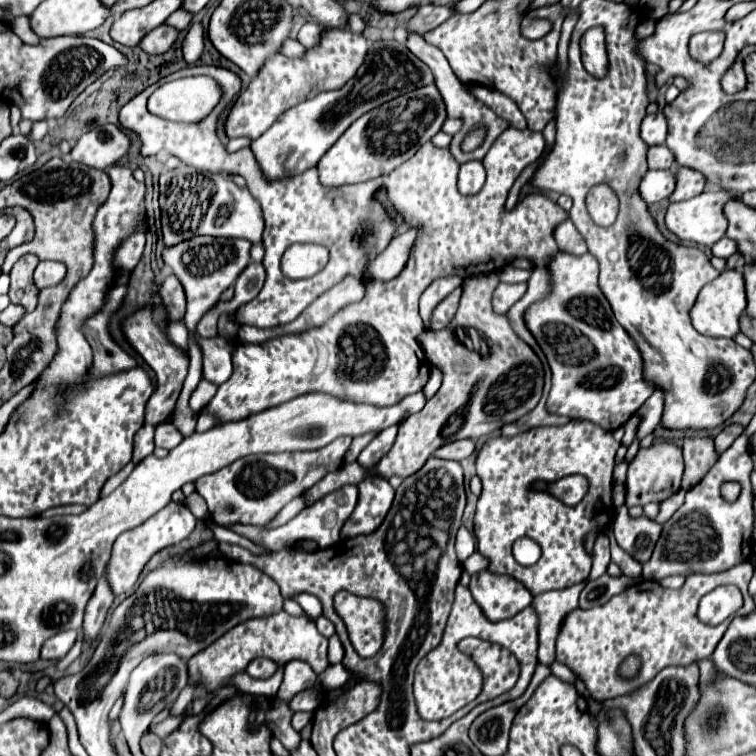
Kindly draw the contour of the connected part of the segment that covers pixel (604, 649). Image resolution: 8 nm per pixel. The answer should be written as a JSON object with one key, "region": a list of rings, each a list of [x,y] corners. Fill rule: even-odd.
{"region":[[[745,561],[717,575],[693,573],[685,579],[685,585],[681,589],[665,589],[659,583],[649,581],[643,583],[643,588],[632,586],[613,596],[605,605],[587,611],[575,609],[565,617],[557,635],[557,661],[565,663],[567,667],[571,667],[573,673],[583,677],[591,697],[596,701],[603,702],[633,693],[669,665],[689,665],[711,657],[727,625],[731,623],[731,616],[717,627],[703,625],[697,619],[699,599],[717,585],[733,583],[741,589],[745,599],[743,607],[735,615],[747,615],[755,611],[753,597],[747,593],[751,575],[753,565]],[[631,653],[641,657],[641,671],[637,679],[621,679],[618,675],[619,663]]]}

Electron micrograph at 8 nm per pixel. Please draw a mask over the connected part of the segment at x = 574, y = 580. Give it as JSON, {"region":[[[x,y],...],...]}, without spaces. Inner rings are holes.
{"region":[[[569,421],[563,427],[535,427],[511,439],[491,437],[477,457],[477,475],[483,481],[483,491],[475,515],[477,551],[489,559],[487,571],[517,579],[533,597],[585,581],[591,571],[585,539],[591,531],[605,531],[613,517],[613,465],[617,449],[619,443],[611,431],[589,421]],[[573,473],[585,475],[591,485],[589,495],[575,507],[567,507],[549,493],[529,489],[533,481],[557,481]],[[521,537],[529,537],[541,547],[541,559],[531,567],[519,565],[511,553],[513,543]]]}

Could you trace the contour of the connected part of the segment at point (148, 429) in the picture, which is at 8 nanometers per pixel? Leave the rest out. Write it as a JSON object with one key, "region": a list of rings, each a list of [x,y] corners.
{"region":[[[143,425],[137,435],[135,435],[135,451],[133,451],[133,463],[139,463],[141,459],[145,459],[147,455],[153,453],[155,445],[153,445],[153,425]]]}

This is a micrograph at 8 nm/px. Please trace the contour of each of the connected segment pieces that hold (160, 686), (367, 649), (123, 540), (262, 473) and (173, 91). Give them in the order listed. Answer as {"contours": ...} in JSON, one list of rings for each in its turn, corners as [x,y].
{"contours":[[[[153,655],[133,669],[127,689],[123,693],[123,709],[119,713],[121,729],[131,747],[137,747],[139,739],[147,733],[153,717],[161,713],[167,705],[171,705],[185,685],[187,685],[187,665],[177,655]]],[[[339,593],[334,597],[334,607],[347,625],[355,651],[363,657],[375,655],[383,644],[385,635],[385,607],[375,599]]],[[[169,503],[167,507],[163,507],[157,515],[149,517],[143,525],[135,527],[135,529],[129,529],[125,533],[121,533],[113,545],[113,553],[111,553],[111,559],[107,563],[107,569],[105,569],[105,577],[111,585],[111,591],[115,595],[119,593],[127,593],[139,579],[143,567],[147,565],[147,561],[159,553],[161,549],[169,547],[169,545],[177,545],[181,541],[185,541],[195,529],[195,521],[193,521],[193,515],[187,513],[185,505],[183,503]]],[[[343,437],[343,439],[335,439],[333,443],[317,451],[263,455],[263,459],[261,455],[251,455],[247,457],[249,463],[233,463],[229,467],[223,467],[217,473],[197,479],[195,487],[197,493],[207,501],[209,513],[211,517],[215,517],[215,523],[267,525],[291,499],[299,497],[301,491],[313,487],[329,471],[339,469],[349,445],[351,445],[351,437]]],[[[183,77],[163,83],[149,97],[149,111],[177,123],[197,123],[221,101],[221,87],[211,77]]]]}

